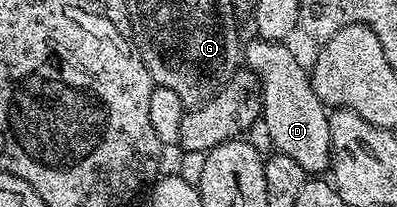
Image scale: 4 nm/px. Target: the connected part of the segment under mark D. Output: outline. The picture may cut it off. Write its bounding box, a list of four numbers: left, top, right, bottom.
[241,37,331,175]

